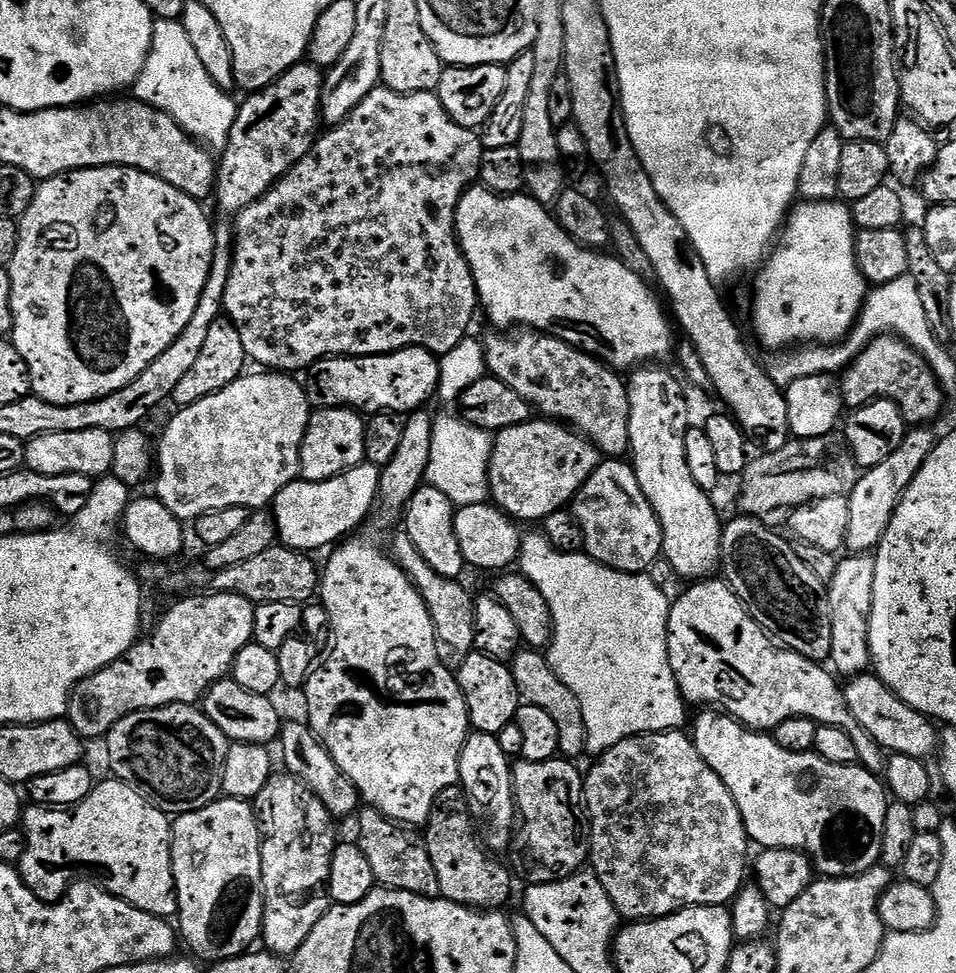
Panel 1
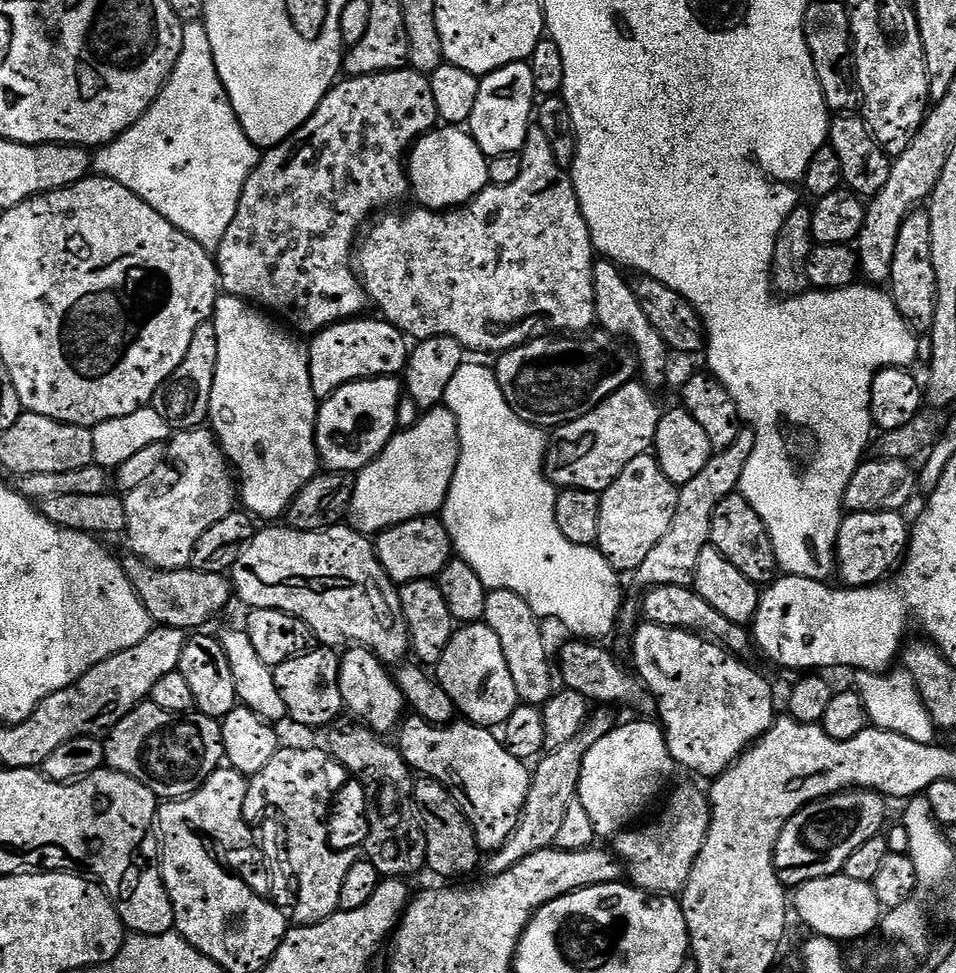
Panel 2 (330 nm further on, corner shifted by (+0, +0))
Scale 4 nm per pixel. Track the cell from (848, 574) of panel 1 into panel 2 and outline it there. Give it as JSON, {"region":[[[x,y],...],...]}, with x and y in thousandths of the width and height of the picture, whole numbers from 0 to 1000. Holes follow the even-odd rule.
{"region":[[[893,526],[880,533],[874,550],[873,582],[877,592],[879,588],[880,601],[908,604],[922,599],[942,579],[952,550],[951,535],[946,532],[940,526]]]}

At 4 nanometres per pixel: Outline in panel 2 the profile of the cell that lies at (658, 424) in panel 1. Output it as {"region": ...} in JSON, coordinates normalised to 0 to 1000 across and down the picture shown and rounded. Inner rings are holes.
{"region":[[[631,265],[623,267],[621,273],[621,310],[627,336],[642,346],[656,347],[663,359],[667,371],[667,382],[673,394],[683,401],[690,401],[695,390],[699,386],[699,366],[701,360],[692,351],[688,339],[680,335],[680,327],[672,323],[672,314],[667,314],[667,306],[663,306],[663,298],[655,287],[649,272]]]}

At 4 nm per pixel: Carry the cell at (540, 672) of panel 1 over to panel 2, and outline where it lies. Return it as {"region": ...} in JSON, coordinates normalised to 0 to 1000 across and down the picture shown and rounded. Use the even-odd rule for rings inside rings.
{"region":[[[514,606],[508,615],[508,631],[505,640],[510,641],[513,647],[517,647],[517,652],[521,655],[521,660],[525,660],[525,672],[529,672],[529,684],[533,684],[533,697],[538,697],[538,709],[542,709],[544,720],[568,726],[577,716],[579,710],[579,704],[577,704],[579,682],[578,679],[577,682],[573,679],[573,662],[569,659],[568,647],[565,646],[566,634],[561,633],[551,619],[542,615],[542,610],[533,606]]]}

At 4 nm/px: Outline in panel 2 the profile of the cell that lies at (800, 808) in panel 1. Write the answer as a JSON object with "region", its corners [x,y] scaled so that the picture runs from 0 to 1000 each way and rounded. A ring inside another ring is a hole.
{"region":[[[677,639],[671,640],[663,653],[661,678],[665,681],[664,694],[686,716],[695,760],[710,788],[712,785],[740,800],[753,798],[813,739],[806,705],[762,667],[724,650]]]}

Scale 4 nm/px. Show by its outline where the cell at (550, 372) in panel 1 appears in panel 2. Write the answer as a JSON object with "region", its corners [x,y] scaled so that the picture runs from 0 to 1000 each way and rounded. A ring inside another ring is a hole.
{"region":[[[558,129],[552,133],[552,141],[546,153],[546,179],[542,179],[541,185],[533,187],[533,191],[505,193],[491,210],[486,210],[483,214],[453,216],[435,212],[432,215],[432,218],[427,218],[424,222],[417,222],[414,216],[402,220],[407,220],[407,222],[399,221],[396,223],[399,226],[393,231],[390,229],[380,239],[370,259],[370,274],[377,285],[378,292],[381,293],[381,299],[385,301],[386,309],[397,316],[396,324],[401,328],[405,329],[407,333],[411,333],[416,340],[422,341],[432,350],[438,351],[446,347],[470,345],[479,350],[491,363],[515,362],[514,364],[522,364],[532,362],[551,349],[570,343],[610,343],[624,332],[623,311],[621,310],[623,267],[621,266],[619,242],[613,232],[613,224],[609,224],[605,199],[598,190],[595,174],[582,169],[579,154],[575,154],[575,142],[571,142],[571,138],[567,138],[565,131]]]}

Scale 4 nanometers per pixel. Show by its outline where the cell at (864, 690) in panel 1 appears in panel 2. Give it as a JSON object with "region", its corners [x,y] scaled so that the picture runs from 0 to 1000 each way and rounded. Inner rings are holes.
{"region":[[[688,600],[679,603],[675,608],[678,609],[674,613],[672,633],[677,640],[735,654],[762,667],[771,676],[782,676],[782,673],[789,670],[789,659],[783,646],[777,641],[764,639],[764,635],[751,631],[751,627],[747,627],[747,623],[743,623],[743,619],[738,619],[738,615],[734,615],[734,610],[730,610],[727,603]]]}

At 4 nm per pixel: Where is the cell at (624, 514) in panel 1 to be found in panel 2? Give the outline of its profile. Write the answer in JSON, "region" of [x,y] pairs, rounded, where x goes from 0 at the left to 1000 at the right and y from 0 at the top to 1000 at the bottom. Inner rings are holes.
{"region":[[[675,467],[663,471],[651,487],[628,511],[626,553],[623,559],[629,569],[638,578],[646,590],[664,589],[676,578],[676,569],[692,557],[692,549],[701,545],[707,527],[708,498],[697,491],[685,468]]]}

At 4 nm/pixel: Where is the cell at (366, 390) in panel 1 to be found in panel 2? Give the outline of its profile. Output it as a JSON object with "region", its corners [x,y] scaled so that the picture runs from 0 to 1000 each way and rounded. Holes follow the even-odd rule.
{"region":[[[401,327],[381,328],[359,329],[325,346],[326,354],[321,355],[322,379],[324,397],[332,412],[342,411],[358,397],[369,395],[372,391],[392,391],[395,386],[417,387],[427,375],[428,346]]]}

